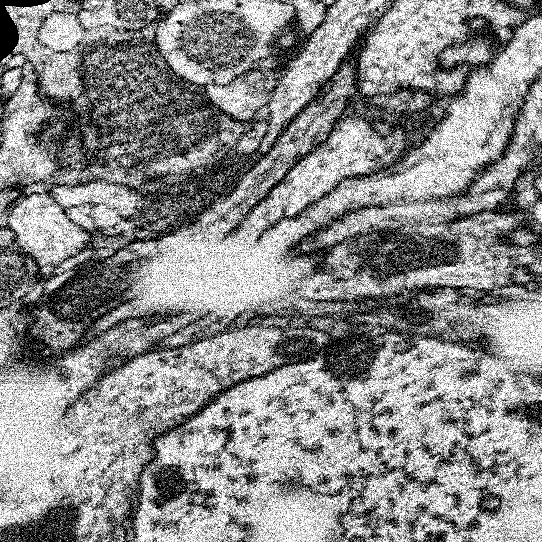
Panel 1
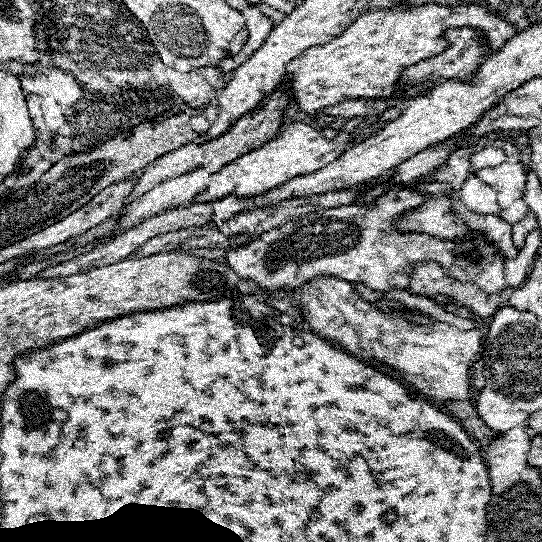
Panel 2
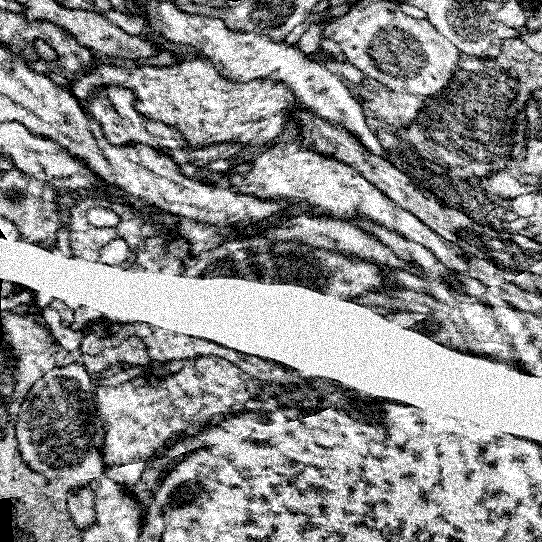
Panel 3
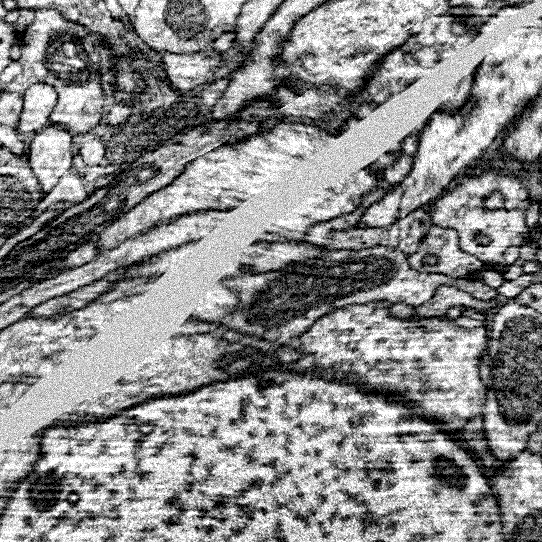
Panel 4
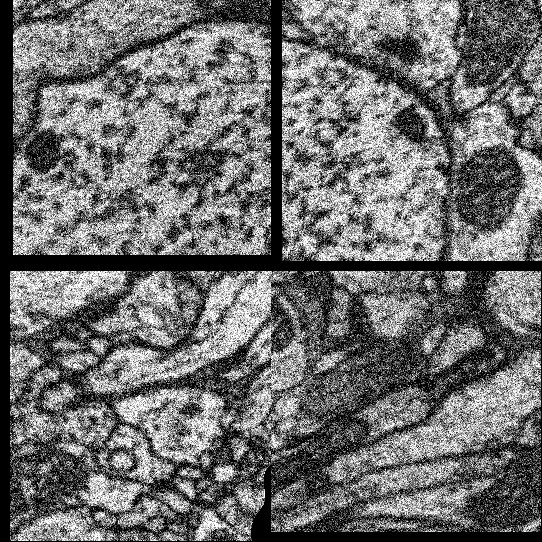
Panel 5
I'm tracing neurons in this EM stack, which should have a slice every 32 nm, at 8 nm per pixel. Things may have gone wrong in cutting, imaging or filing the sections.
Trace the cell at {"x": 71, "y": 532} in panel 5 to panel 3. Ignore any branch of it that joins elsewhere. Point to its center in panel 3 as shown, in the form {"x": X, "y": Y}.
{"x": 139, "y": 415}

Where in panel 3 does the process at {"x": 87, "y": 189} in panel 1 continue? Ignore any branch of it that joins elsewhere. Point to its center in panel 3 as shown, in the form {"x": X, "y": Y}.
{"x": 507, "y": 187}

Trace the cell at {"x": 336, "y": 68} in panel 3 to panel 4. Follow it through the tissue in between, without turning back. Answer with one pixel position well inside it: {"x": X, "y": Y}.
{"x": 224, "y": 42}

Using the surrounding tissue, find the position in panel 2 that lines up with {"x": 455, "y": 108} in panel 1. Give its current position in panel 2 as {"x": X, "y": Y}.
{"x": 413, "y": 108}

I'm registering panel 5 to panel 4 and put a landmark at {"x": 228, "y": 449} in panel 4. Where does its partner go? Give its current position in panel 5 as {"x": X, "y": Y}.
{"x": 207, "y": 95}

